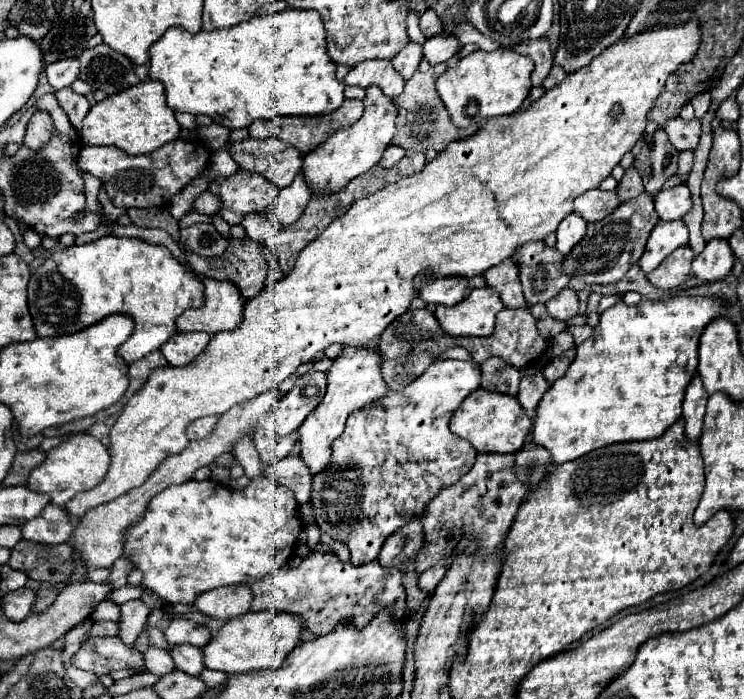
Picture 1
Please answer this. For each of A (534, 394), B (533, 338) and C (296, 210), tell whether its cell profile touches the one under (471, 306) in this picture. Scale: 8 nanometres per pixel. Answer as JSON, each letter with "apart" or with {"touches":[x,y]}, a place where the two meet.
{"A":"apart","B":{"touches":[493,329]},"C":"apart"}

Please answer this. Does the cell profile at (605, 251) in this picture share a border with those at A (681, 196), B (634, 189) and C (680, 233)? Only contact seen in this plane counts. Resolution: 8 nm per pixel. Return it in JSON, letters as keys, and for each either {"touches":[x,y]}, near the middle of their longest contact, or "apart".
{"A":{"touches":[655,209]},"B":{"touches":[633,197]},"C":{"touches":[646,242]}}

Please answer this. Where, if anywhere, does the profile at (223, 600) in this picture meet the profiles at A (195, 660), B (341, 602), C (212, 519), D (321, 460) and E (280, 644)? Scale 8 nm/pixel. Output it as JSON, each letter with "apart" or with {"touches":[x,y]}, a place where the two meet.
{"A":"apart","B":{"touches":[252,598]},"C":{"touches":[219,587]},"D":"apart","E":{"touches":[238,616]}}

